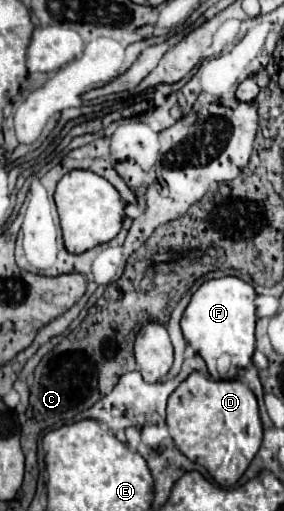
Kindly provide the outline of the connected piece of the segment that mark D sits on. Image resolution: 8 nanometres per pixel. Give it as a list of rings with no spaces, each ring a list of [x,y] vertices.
[[[191,373],[167,401],[167,427],[177,449],[209,471],[221,487],[233,487],[259,451],[263,429],[253,391],[241,381],[215,381]]]

